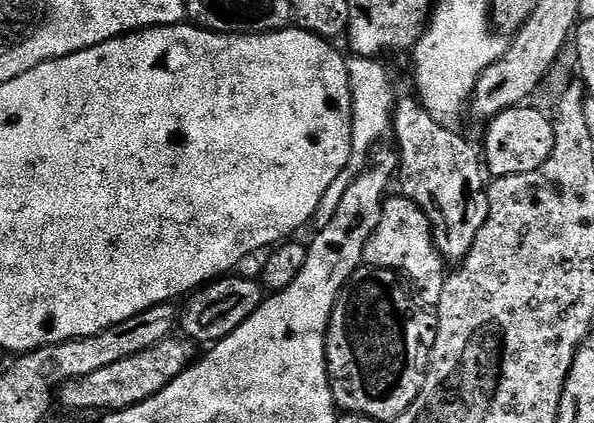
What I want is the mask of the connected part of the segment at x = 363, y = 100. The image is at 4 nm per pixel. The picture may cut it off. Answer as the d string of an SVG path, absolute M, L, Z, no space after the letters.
M353 56L348 61L349 81L351 82L351 98L353 99L353 153L349 159L349 166L346 177L334 189L329 200L321 204L319 214L322 219L330 220L335 218L335 210L339 202L343 202L343 194L347 192L347 186L353 184L353 180L360 176L367 167L365 159L369 151L380 142L386 135L393 131L393 114L395 111L395 91L389 76L385 73L384 63L377 60L368 60L362 56Z

